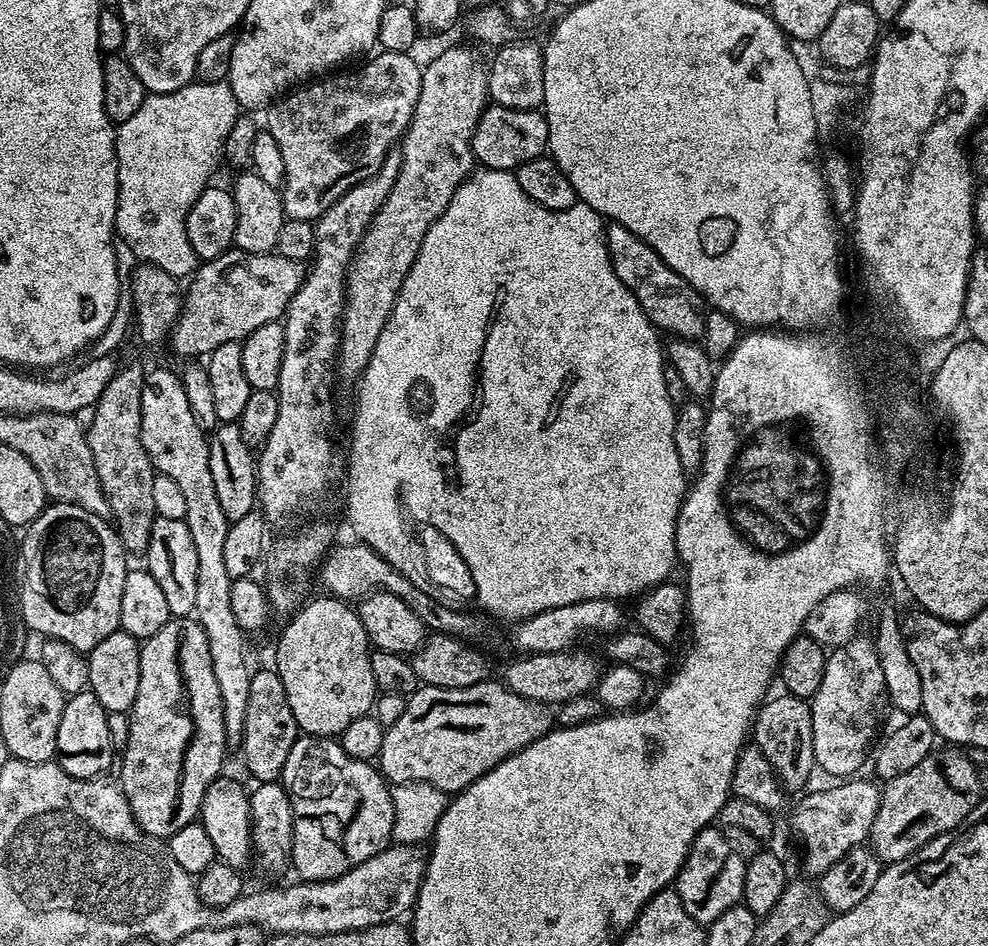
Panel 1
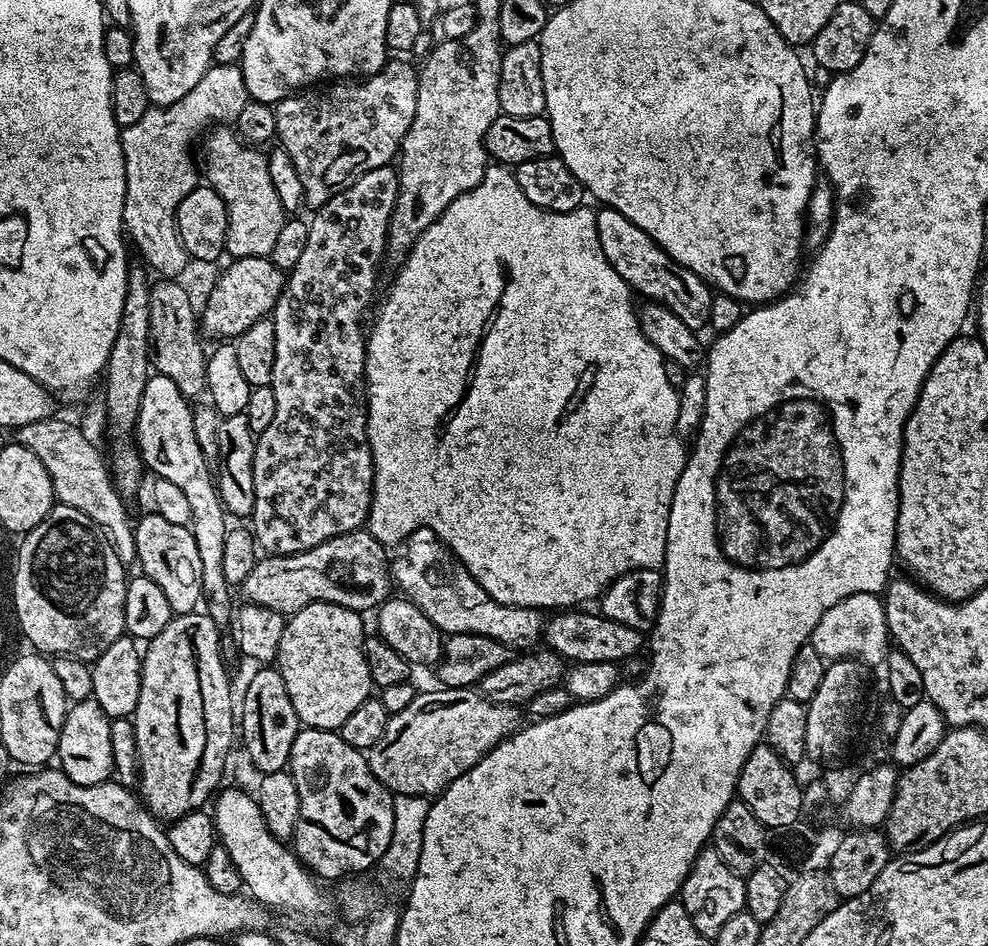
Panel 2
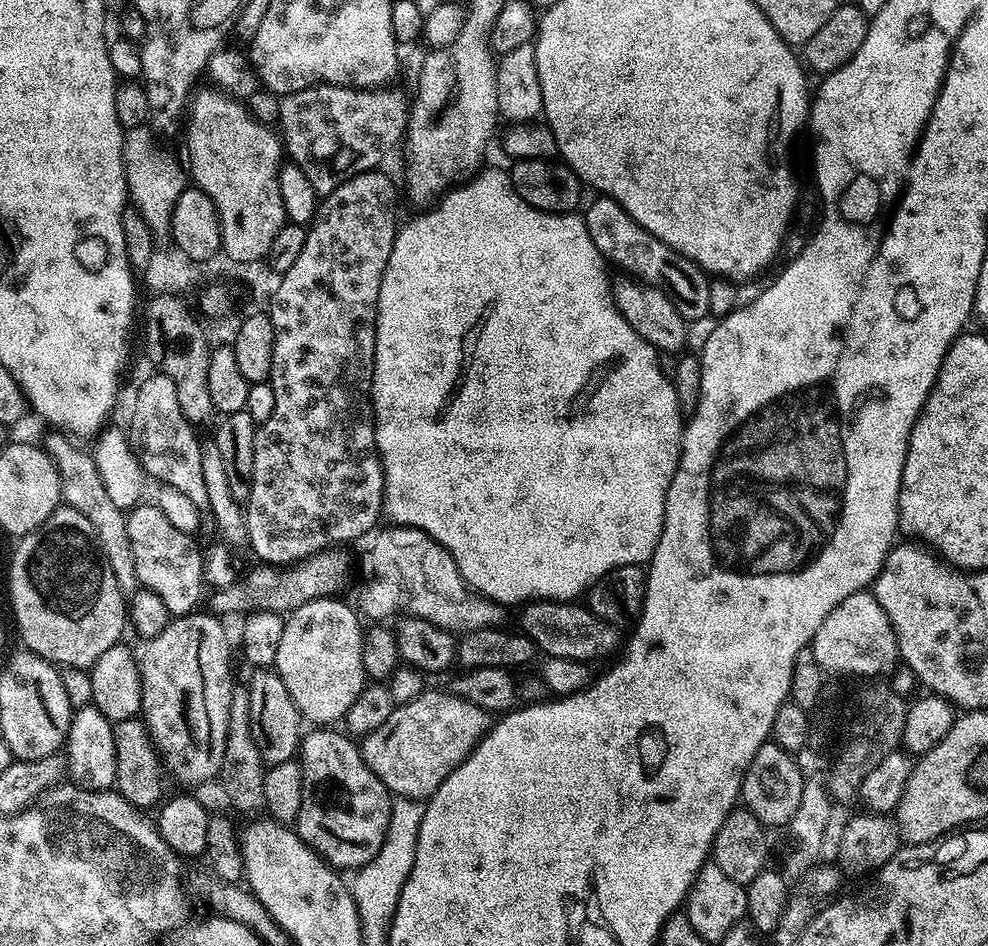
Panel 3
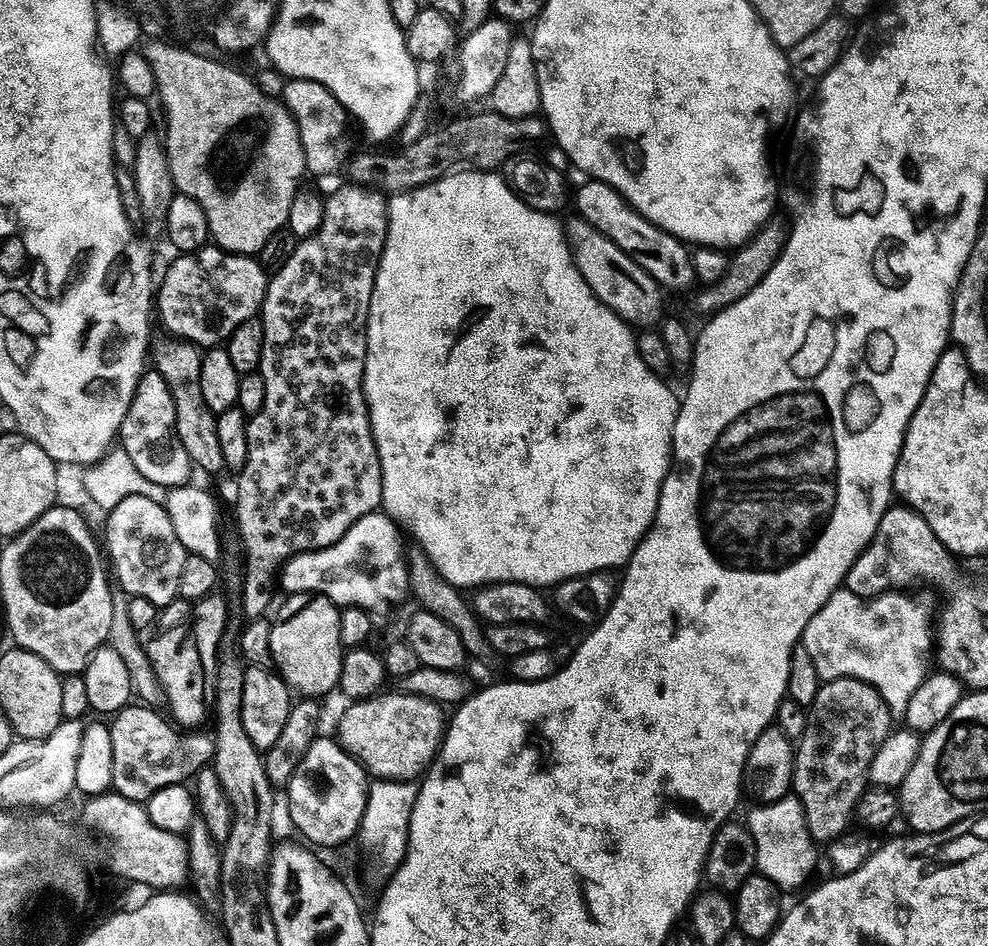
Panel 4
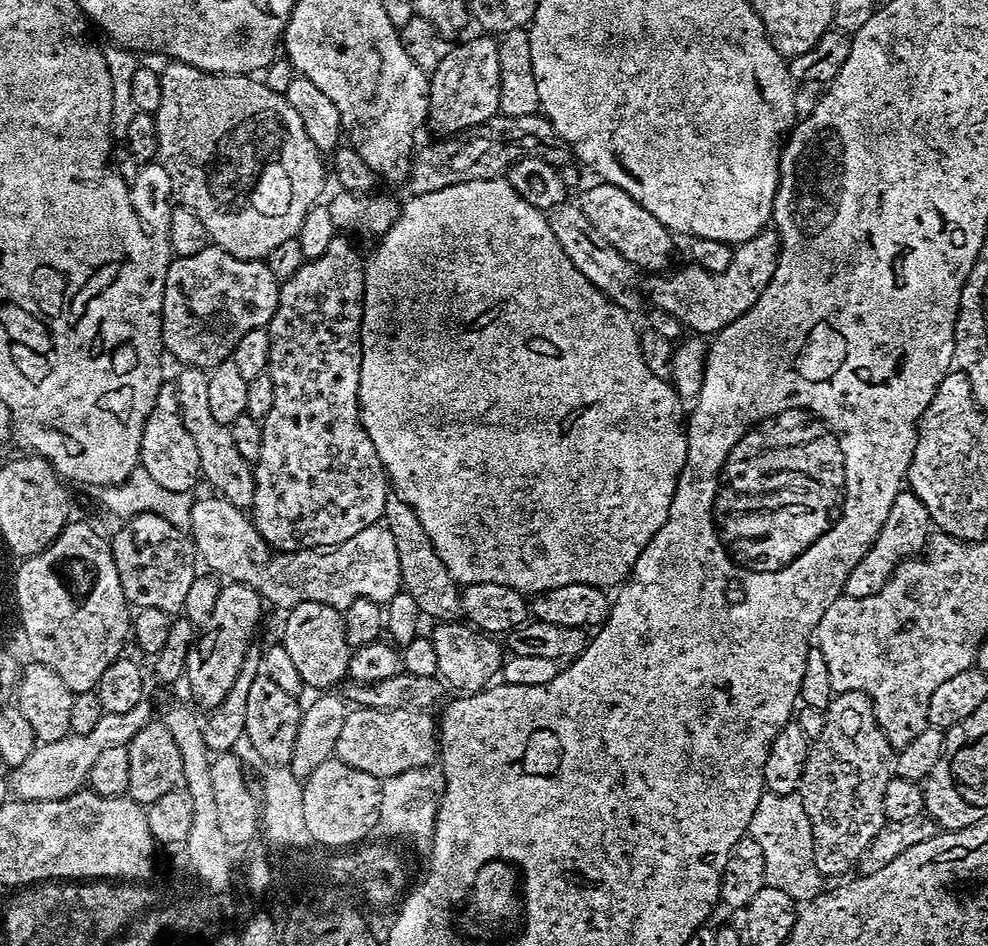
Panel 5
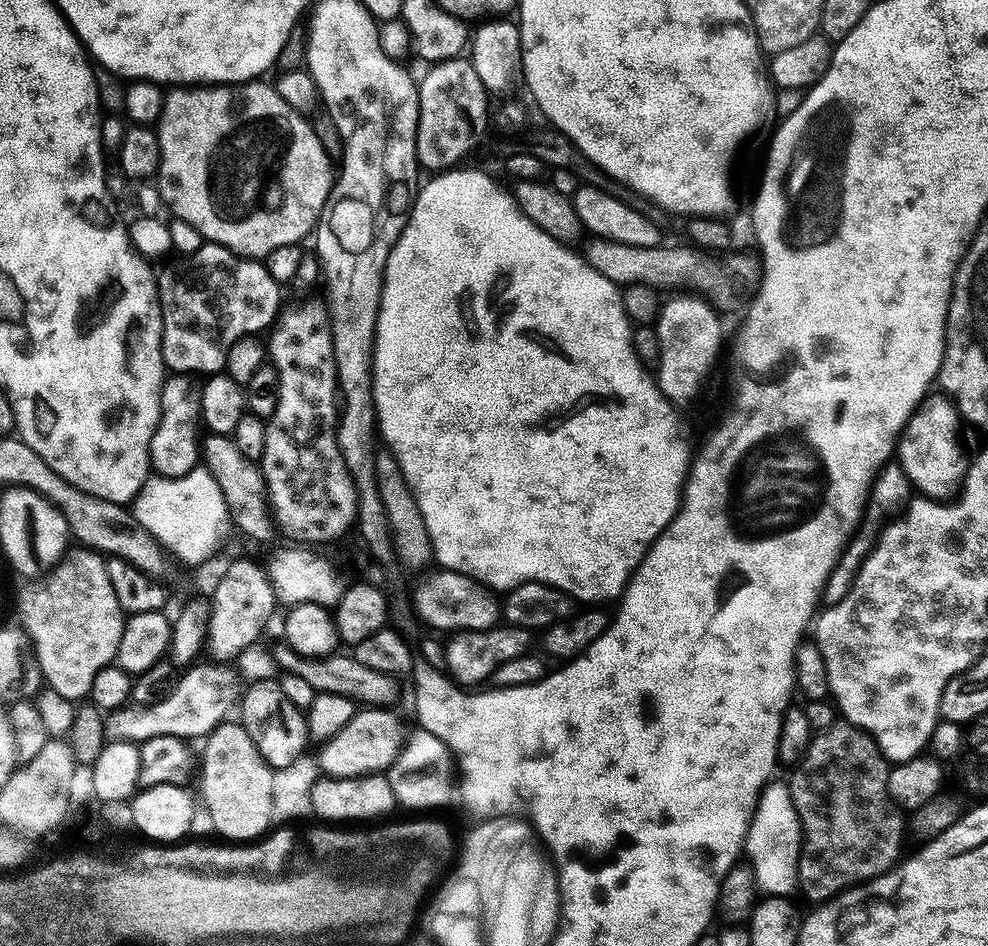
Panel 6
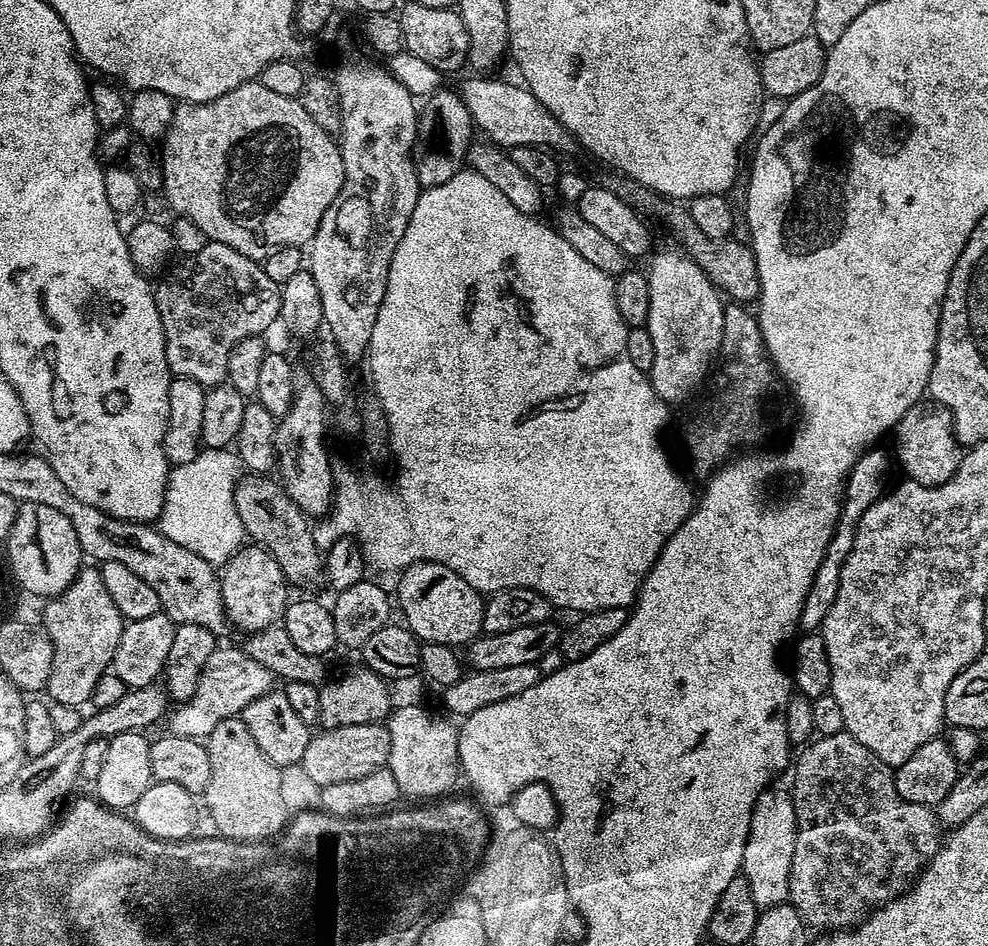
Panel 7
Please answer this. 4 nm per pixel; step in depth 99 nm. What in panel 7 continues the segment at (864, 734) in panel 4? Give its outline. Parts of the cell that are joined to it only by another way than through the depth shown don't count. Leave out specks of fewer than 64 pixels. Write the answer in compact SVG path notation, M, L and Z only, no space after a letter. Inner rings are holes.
M842 731L838 734L813 739L801 752L804 753L797 760L795 757L796 773L793 774L792 785L790 785L796 815L796 841L794 842L794 862L790 866L788 900L798 910L798 914L809 929L847 930L863 920L869 912L896 899L900 893L908 891L912 881L923 872L925 866L930 863L934 854L939 850L942 843L942 835L940 836L942 825L929 805L906 802L906 798L902 798L902 794L898 794L894 769L886 762L882 762L882 758L878 758L878 754L874 754L874 750L866 750L866 746L862 746L862 742L858 742L858 738L854 738L850 733Z

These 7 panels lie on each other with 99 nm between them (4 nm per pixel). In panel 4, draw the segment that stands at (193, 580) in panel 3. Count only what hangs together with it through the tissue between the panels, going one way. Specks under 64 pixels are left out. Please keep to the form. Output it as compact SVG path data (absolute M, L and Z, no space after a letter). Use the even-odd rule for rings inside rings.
M130 496L107 513L104 530L114 574L124 583L129 597L146 598L153 609L163 610L181 595L180 583L190 553L178 542L170 514L159 499Z

